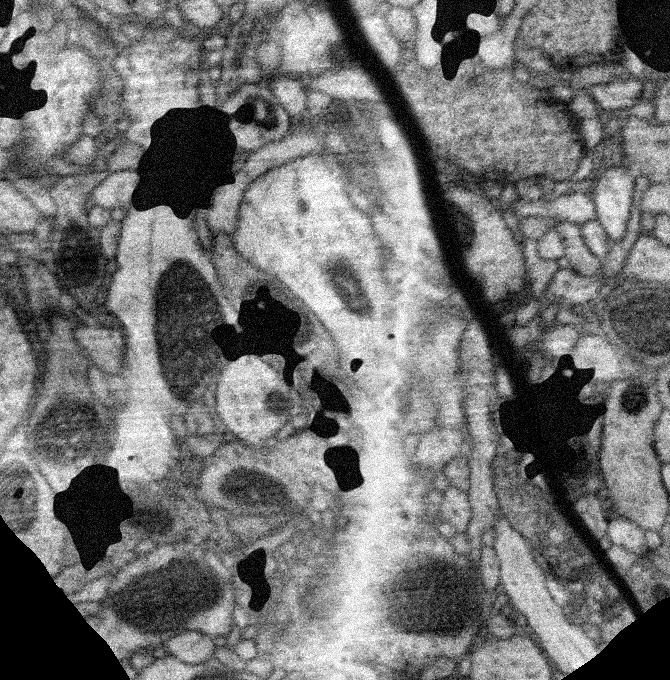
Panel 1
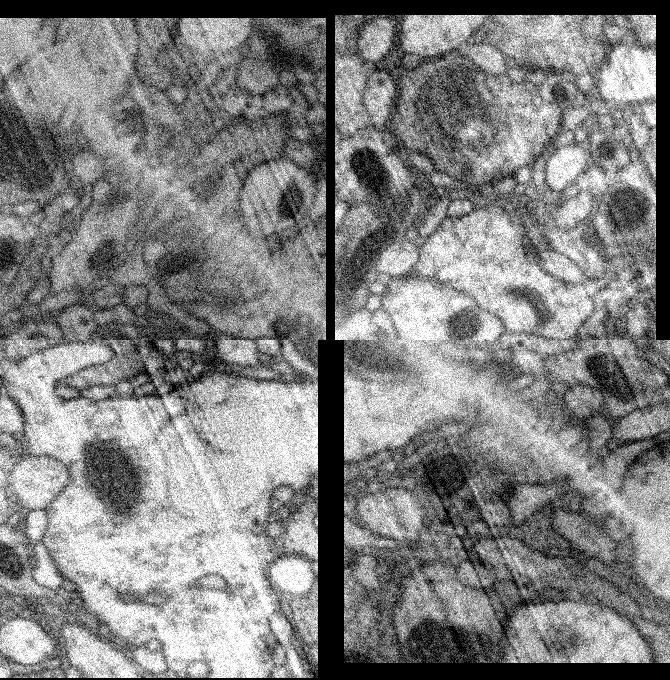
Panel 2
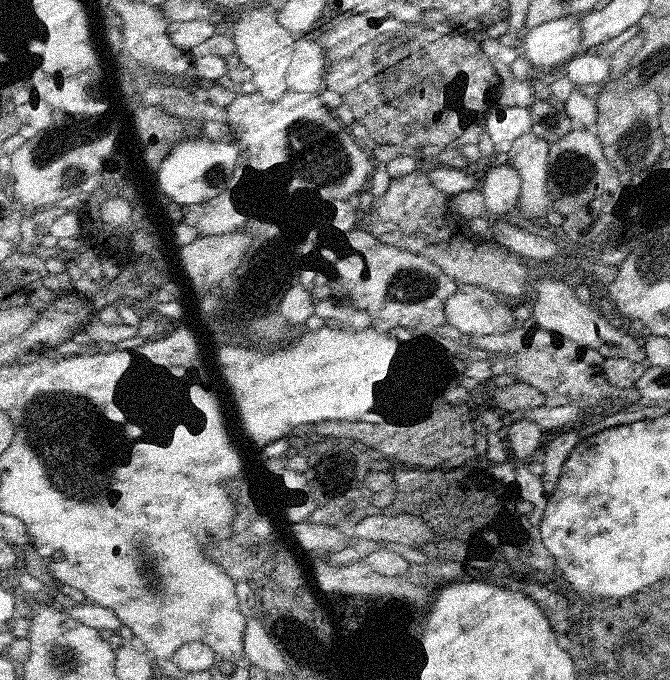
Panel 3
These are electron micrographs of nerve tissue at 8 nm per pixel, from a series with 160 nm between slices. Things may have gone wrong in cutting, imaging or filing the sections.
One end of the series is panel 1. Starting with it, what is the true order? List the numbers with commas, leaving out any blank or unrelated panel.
1, 3, 2

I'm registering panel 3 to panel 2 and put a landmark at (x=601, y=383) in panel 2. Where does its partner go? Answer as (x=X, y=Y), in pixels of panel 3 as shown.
(x=523, y=373)

